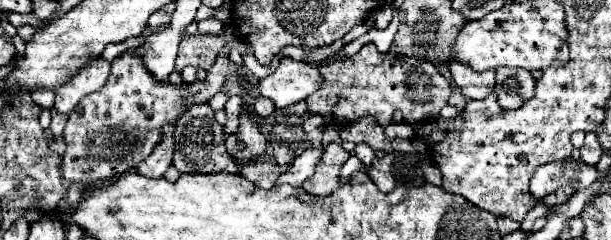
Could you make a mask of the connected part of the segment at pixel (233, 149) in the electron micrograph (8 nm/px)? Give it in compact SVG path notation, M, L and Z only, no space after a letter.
M242 110L240 128L236 134L226 138L226 148L236 162L254 162L266 154L266 138L260 134L258 126L250 120L248 110Z

